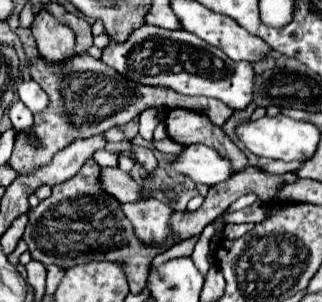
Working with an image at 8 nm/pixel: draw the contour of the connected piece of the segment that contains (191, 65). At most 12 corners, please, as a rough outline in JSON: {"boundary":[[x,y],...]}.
{"boundary":[[143,24],[109,36],[101,62],[133,82],[253,98],[251,64],[187,30]]}

